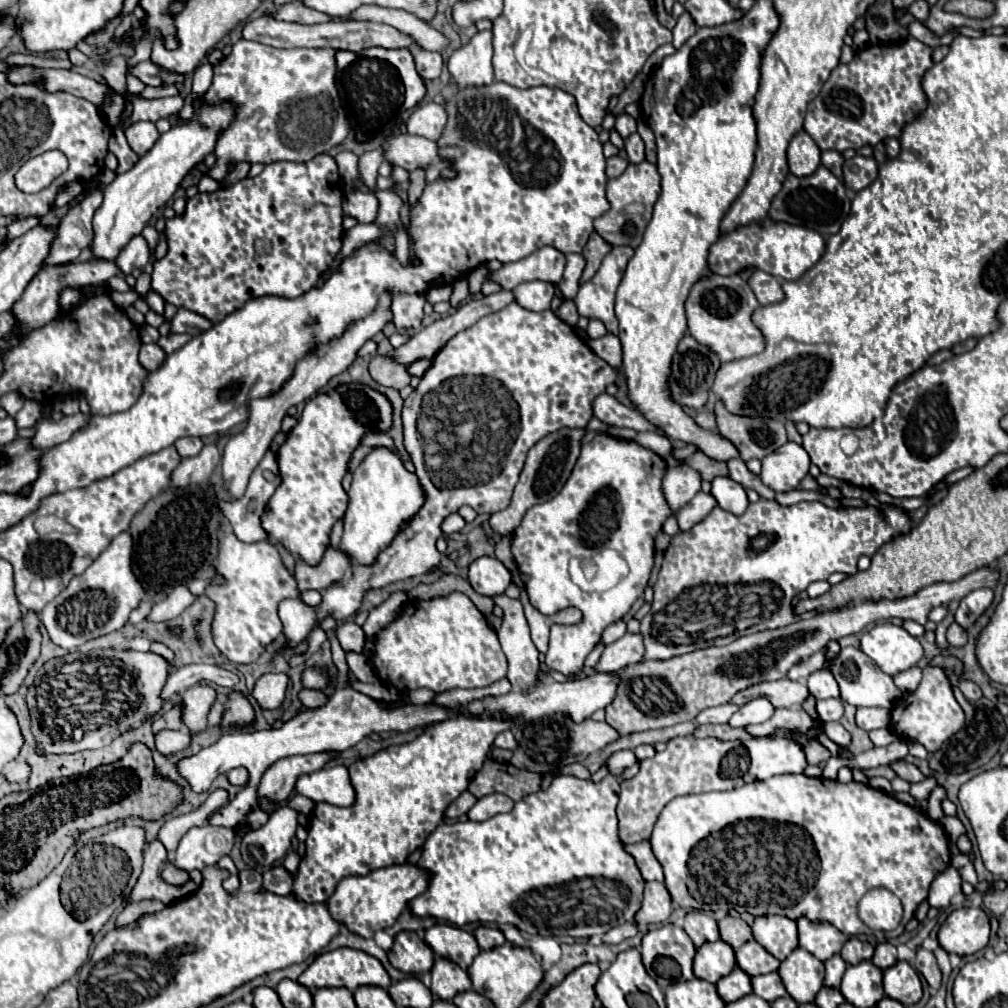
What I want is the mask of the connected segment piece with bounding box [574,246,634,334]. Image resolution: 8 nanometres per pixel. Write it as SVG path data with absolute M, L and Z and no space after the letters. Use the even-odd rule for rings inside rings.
M628 246L612 248L602 260L602 266L596 276L582 284L578 296L574 298L580 316L602 320L608 332L612 334L618 334L618 320L614 316L614 296L632 254L634 250Z

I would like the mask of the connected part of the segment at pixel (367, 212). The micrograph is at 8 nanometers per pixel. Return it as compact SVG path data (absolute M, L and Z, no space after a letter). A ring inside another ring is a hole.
M352 192L344 198L342 206L344 216L352 216L358 220L358 224L368 224L376 220L378 214L378 198L374 194L364 192Z

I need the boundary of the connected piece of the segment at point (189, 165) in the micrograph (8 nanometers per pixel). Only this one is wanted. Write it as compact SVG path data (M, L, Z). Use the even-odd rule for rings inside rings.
M222 104L216 108L200 106L190 122L184 122L182 126L172 126L166 134L160 136L160 140L154 144L154 148L138 160L138 164L118 174L112 184L104 188L104 202L94 214L92 228L92 258L94 260L110 260L114 262L120 254L120 250L138 234L142 234L144 226L152 220L152 216L172 198L182 178L198 164L206 154L214 150L218 134L232 122L234 112L230 104Z

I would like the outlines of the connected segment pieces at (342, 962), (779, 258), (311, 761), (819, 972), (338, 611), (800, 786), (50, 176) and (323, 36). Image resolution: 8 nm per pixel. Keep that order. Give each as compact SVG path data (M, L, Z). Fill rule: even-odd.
M336 948L324 954L318 954L314 958L314 962L300 974L298 982L302 986L306 986L308 990L318 990L318 988L328 988L328 986L344 986L348 990L356 990L358 986L380 986L380 988L388 988L390 986L390 976L386 974L386 970L382 968L382 964L360 950L354 948ZM340 982L340 984L336 984Z
M752 222L748 226L738 226L732 232L720 234L718 242L710 246L708 270L712 274L730 276L748 268L764 270L782 280L798 280L806 270L810 270L824 254L826 242L816 230L804 226L788 226L786 222Z
M322 752L322 754L308 754L296 758L282 758L264 772L258 784L258 800L266 798L274 806L284 804L294 790L294 780L298 780L304 774L320 770L332 756L334 756L332 752Z
M796 948L780 964L778 974L786 986L786 992L798 1004L814 1002L818 990L824 984L824 964L804 948Z
M512 302L512 304L506 306L504 310L480 318L474 326L470 326L470 328L458 332L452 340L448 340L446 346L434 356L432 366L430 366L428 372L422 376L422 380L420 380L420 384L416 386L416 390L404 400L404 410L402 410L404 444L406 444L406 450L410 452L412 462L414 462L414 466L416 466L416 476L420 478L420 482L422 482L422 486L424 486L426 504L424 504L422 510L416 514L416 518L406 524L406 528L404 528L404 530L400 532L400 536L392 542L392 546L380 554L380 558L378 558L378 562L376 562L374 566L358 566L358 564L354 564L354 566L352 566L352 578L350 578L346 584L332 584L330 588L326 588L326 590L322 592L322 604L320 604L320 606L312 608L312 606L300 602L300 600L284 600L284 602L280 602L280 606L278 606L278 616L280 616L282 624L284 624L284 636L286 636L288 644L294 646L294 644L298 644L300 640L304 640L304 638L312 632L314 622L316 622L316 620L324 620L328 614L334 616L336 620L346 620L346 618L354 616L354 614L358 612L360 604L362 604L362 596L364 596L366 590L384 588L384 586L388 586L388 584L392 584L392 582L426 574L432 566L440 564L442 554L436 550L436 540L438 540L440 534L442 534L440 524L444 522L444 518L450 516L450 514L454 514L454 512L458 512L462 506L470 506L470 508L474 508L478 514L484 514L484 512L494 514L494 512L498 512L498 510L504 510L504 508L510 504L510 498L512 498L514 486L516 486L516 482L518 482L518 476L520 476L520 472L522 472L522 466L524 466L524 460L526 460L528 450L530 450L540 438L544 438L546 434L550 434L550 432L554 432L554 430L560 430L560 428L564 428L564 426L568 426L568 428L586 428L588 420L592 418L592 398L596 398L598 394L602 394L602 392L606 390L606 386L612 384L614 380L616 380L614 368L608 366L602 358L598 358L598 356L588 348L588 344L574 332L574 328L568 326L566 322L558 320L552 310L530 312L530 310L520 308L516 302Z
M786 774L786 776L774 776L762 782L752 782L744 784L740 788L728 790L728 792L706 792L706 794L696 794L696 796L678 796L666 808L660 812L658 822L654 824L654 832L650 836L650 846L652 852L656 854L656 860L660 862L664 870L664 884L666 890L670 892L670 898L676 906L680 908L694 908L694 910L716 910L718 898L722 898L726 904L730 904L734 910L750 912L752 916L764 916L764 914L778 914L786 916L790 920L798 920L800 916L806 916L808 920L820 920L820 922L830 922L836 926L844 936L860 936L860 934L874 934L860 918L858 918L858 902L860 898L872 890L872 888L886 888L892 894L896 894L904 906L904 918L900 926L906 926L906 922L914 916L916 906L926 900L928 888L932 880L950 866L950 848L946 834L942 826L934 820L928 820L922 812L914 810L912 806L906 806L890 796L886 796L880 790L874 790L866 784L850 782L842 784L836 780L826 780L826 778L808 778L804 774Z
M48 150L36 158L30 158L16 174L16 186L22 192L40 192L48 188L64 170L68 160L60 150Z
M262 16L256 20L250 20L242 28L242 38L244 40L256 40L274 48L322 48L322 46L332 46L336 50L352 50L360 52L362 48L370 46L384 46L384 48L408 48L414 50L418 48L408 36L400 34L396 28L388 24L374 24L374 22L328 22L328 24L314 24L314 26L304 26L296 22L284 22L276 20L274 16Z

